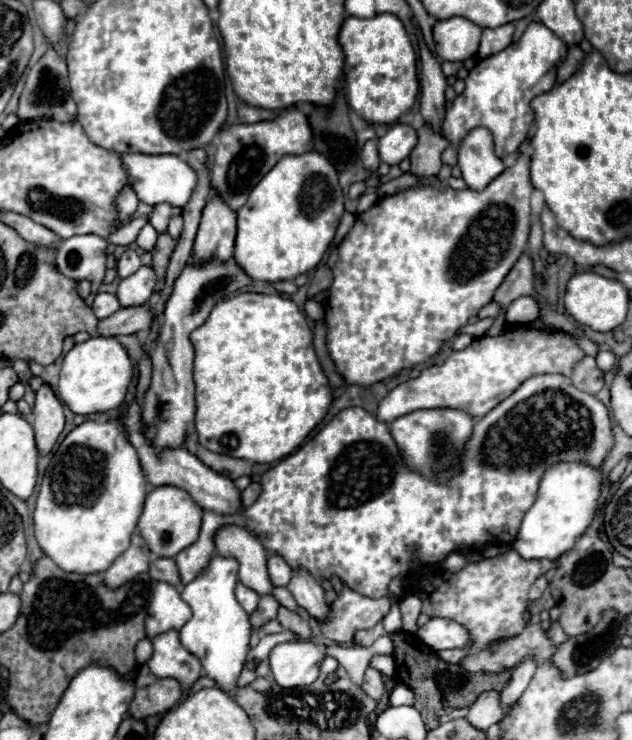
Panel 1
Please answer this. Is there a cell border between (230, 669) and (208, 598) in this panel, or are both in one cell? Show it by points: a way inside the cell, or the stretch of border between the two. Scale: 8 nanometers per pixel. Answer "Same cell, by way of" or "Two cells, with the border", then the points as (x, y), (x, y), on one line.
Same cell, by way of (223, 606)

